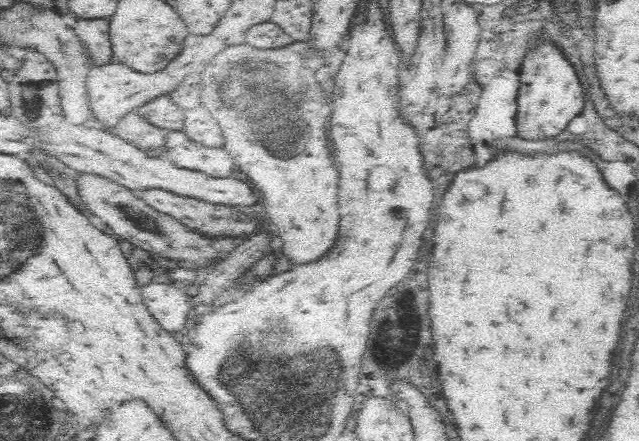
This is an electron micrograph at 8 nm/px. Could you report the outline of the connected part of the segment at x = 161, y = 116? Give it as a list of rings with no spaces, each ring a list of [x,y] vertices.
[[[162,96],[152,97],[142,104],[133,104],[131,112],[136,112],[156,128],[165,131],[180,130],[183,109]]]

